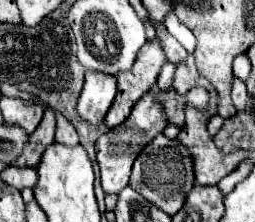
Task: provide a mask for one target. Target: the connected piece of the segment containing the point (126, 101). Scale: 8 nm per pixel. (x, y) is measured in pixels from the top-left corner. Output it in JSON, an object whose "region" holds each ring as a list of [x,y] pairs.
{"region":[[[153,39],[149,43],[143,45],[143,49],[139,51],[133,67],[129,71],[121,71],[117,73],[119,85],[117,85],[117,97],[105,117],[105,125],[109,127],[117,127],[121,125],[133,105],[155,87],[157,83],[157,75],[161,73],[161,65],[167,63],[167,55],[163,53],[163,47],[159,45],[159,39]]]}

